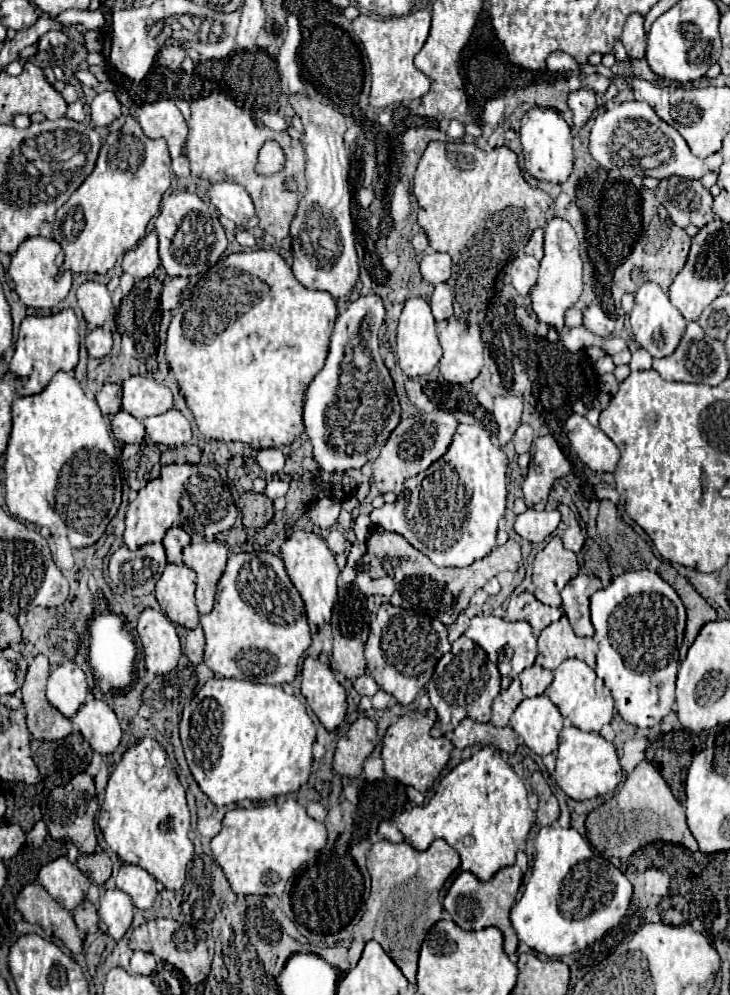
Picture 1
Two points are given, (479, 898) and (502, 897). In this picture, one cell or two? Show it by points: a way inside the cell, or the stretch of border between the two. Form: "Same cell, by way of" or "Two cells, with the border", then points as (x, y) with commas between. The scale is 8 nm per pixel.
Same cell, by way of (491, 897)

